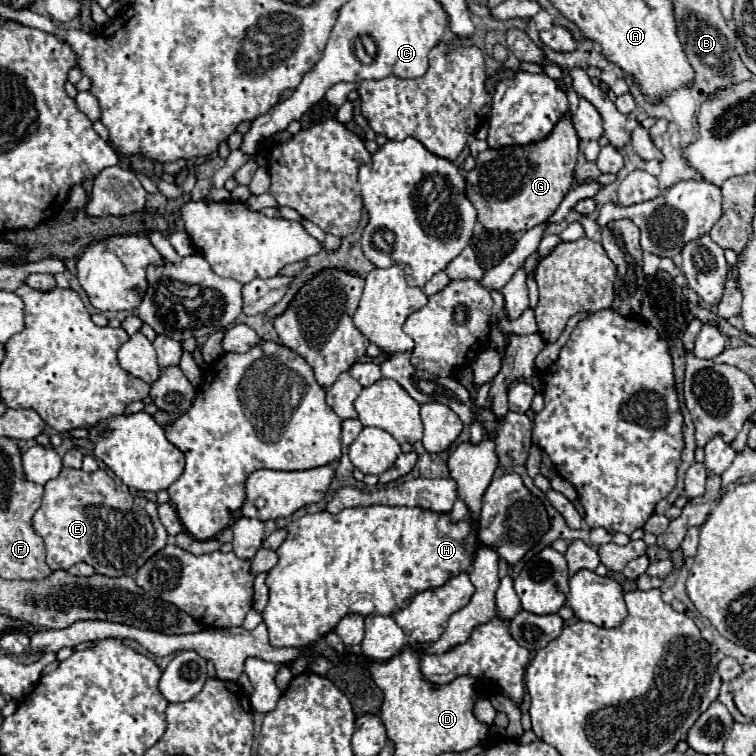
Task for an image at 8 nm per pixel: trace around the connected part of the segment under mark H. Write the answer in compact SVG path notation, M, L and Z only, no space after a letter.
M503 474L493 480L483 494L483 506L477 526L471 518L453 522L449 514L439 514L423 508L407 506L357 506L343 508L337 514L315 512L305 514L285 526L287 536L277 548L279 562L267 572L269 602L263 610L263 622L269 628L269 642L273 648L301 648L309 650L319 638L333 632L339 620L349 612L357 600L371 600L375 614L391 616L409 606L409 602L423 590L439 588L449 578L465 572L473 564L479 546L493 548L509 566L517 564L549 530L549 514L545 504L533 496L519 474Z

